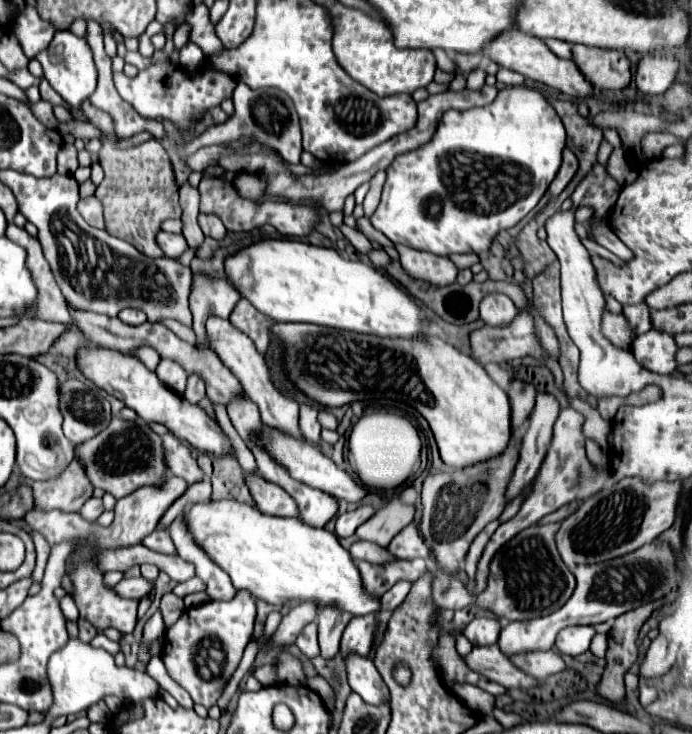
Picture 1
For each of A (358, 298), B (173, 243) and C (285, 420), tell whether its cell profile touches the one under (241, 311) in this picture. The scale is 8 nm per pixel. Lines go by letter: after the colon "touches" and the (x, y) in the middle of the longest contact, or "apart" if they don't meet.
A: touches (257, 309)
B: apart
C: touches (248, 337)

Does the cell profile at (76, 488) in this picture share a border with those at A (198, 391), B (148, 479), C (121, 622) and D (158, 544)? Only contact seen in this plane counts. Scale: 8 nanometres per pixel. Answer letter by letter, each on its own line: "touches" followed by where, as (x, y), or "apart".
A: apart
B: touches (85, 471)
C: touches (56, 509)
D: apart

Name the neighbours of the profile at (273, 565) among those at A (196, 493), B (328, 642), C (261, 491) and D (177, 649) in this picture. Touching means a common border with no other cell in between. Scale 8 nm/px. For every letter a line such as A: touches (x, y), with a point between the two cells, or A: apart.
A: touches (195, 503)
B: touches (338, 607)
C: touches (274, 515)
D: touches (249, 593)

